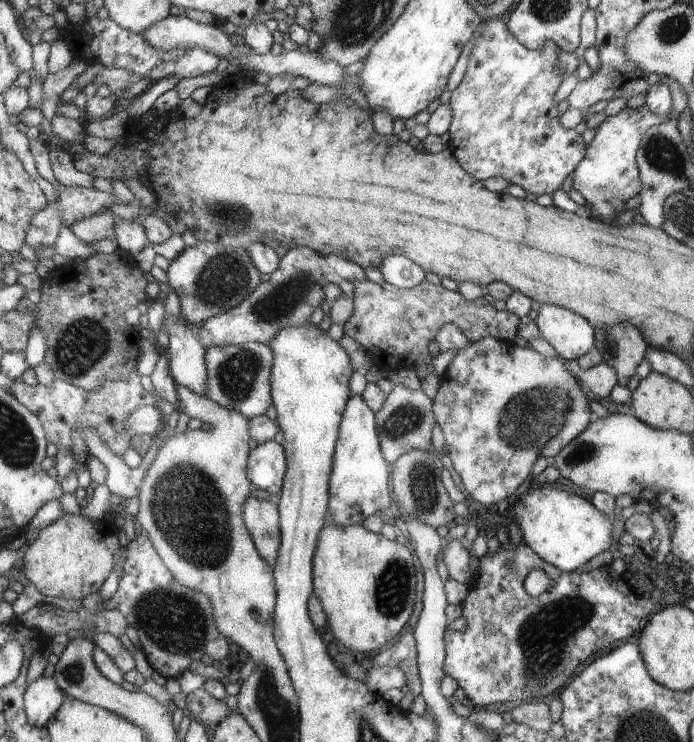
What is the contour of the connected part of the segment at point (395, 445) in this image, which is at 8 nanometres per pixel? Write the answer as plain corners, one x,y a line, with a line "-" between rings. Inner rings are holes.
394,384
384,407
376,412
379,439
390,465
396,463
408,452
429,450
432,443
432,431
436,423
433,404
434,400
423,391
410,390
402,384

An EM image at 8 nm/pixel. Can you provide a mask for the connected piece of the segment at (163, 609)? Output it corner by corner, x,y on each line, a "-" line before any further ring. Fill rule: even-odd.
142,532
127,545
123,576
119,578
118,591
103,602
107,611
117,611
128,625
138,631
142,643
140,650
146,655
152,669
167,680
178,679
192,662
204,656
224,660
230,642
220,632
213,612
211,599
205,593
190,589
175,580
161,556
156,554
153,542

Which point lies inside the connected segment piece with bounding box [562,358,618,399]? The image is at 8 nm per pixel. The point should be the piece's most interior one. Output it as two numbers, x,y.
601,380

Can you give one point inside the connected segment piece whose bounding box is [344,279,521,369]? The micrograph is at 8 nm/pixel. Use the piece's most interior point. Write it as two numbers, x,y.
407,319

